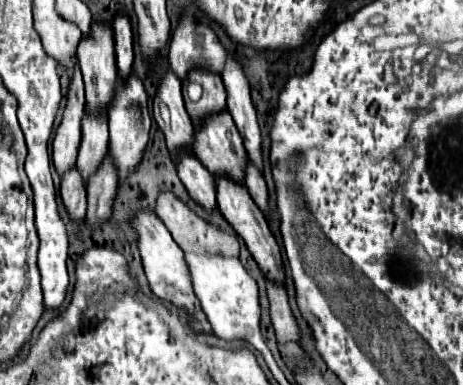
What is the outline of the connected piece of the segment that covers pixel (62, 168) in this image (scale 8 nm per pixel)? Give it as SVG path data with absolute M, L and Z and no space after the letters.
M79 68L75 70L73 82L67 94L67 108L63 112L61 126L57 128L53 140L53 164L57 174L65 174L71 170L77 160L77 146L81 144L81 118L85 114L85 92Z

